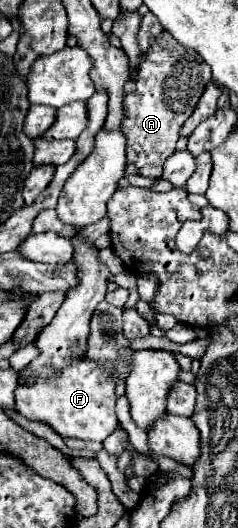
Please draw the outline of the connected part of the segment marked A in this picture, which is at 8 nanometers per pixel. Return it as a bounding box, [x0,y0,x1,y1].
[121,31,209,179]

